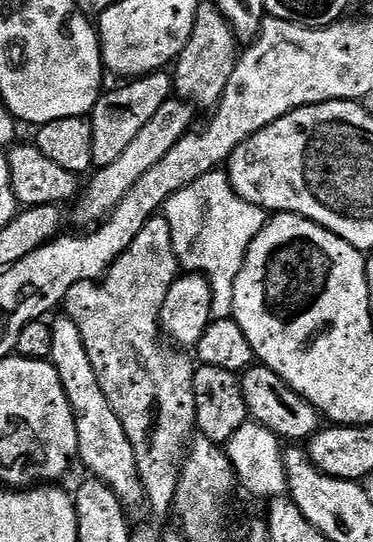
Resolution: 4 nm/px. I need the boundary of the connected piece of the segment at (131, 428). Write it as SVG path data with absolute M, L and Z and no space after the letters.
M157 216L148 221L142 232L138 232L138 240L134 240L134 244L130 244L130 248L118 256L103 278L74 284L74 288L66 292L62 303L63 309L68 309L65 310L66 317L74 320L79 338L86 344L91 370L130 439L135 463L140 470L140 482L144 486L146 506L156 514L164 514L167 510L169 513L173 509L180 468L184 465L186 447L196 425L194 376L197 363L189 355L188 359L183 349L165 344L160 329L160 313L166 292L174 285L181 270L170 236L170 224L163 216Z

